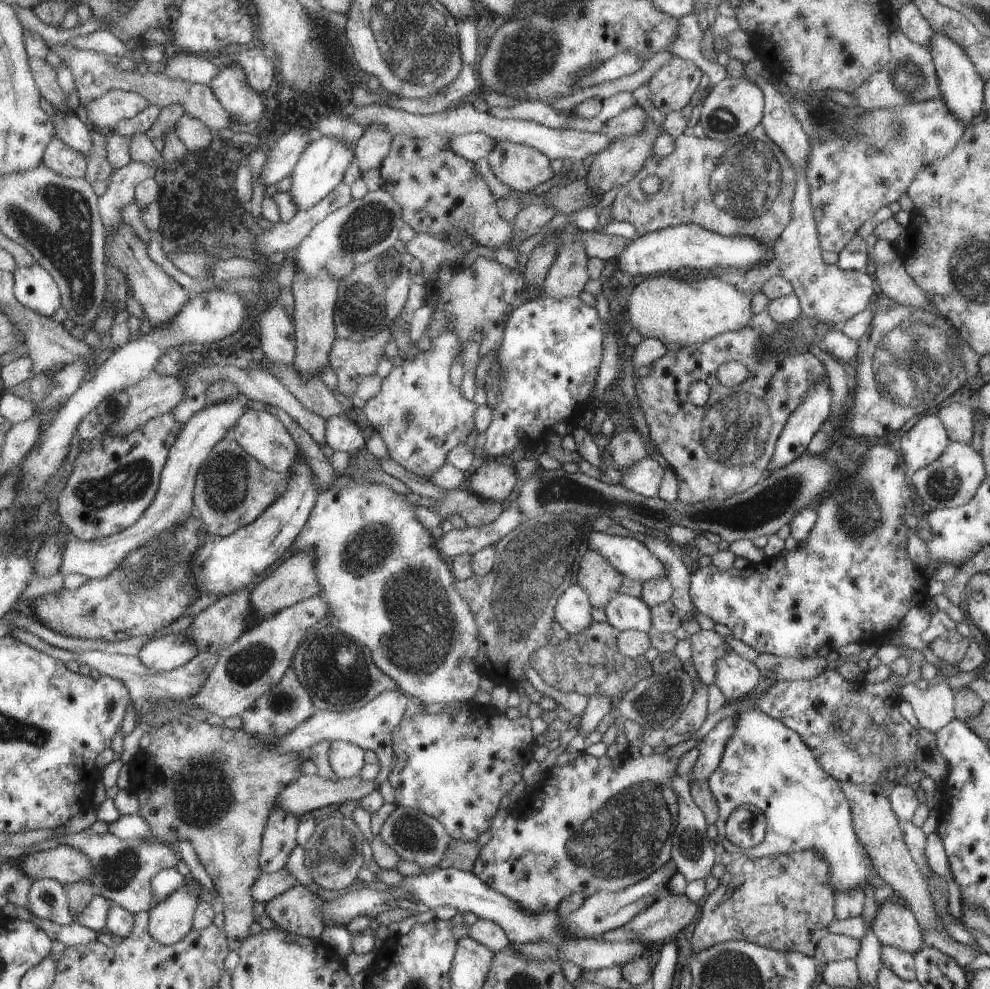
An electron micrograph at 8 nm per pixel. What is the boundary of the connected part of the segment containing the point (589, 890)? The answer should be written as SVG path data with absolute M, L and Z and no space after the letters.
M628 751L620 754L618 759L602 757L595 758L592 754L578 754L576 759L568 764L556 766L548 770L533 791L528 793L521 799L518 808L508 814L508 818L504 820L504 824L495 830L488 844L481 849L479 860L476 861L475 868L472 873L481 881L492 888L494 892L500 892L502 896L506 896L510 902L520 904L522 910L526 910L528 914L548 914L559 910L559 906L563 903L564 898L571 897L572 894L584 894L584 897L592 897L592 894L605 892L620 892L630 888L630 886L643 881L644 878L651 877L656 870L662 869L671 861L672 834L676 830L676 824L679 820L678 794L672 788L672 778L678 774L680 766L680 757L668 758L666 754L653 753L651 756L640 756L640 758L632 758Z

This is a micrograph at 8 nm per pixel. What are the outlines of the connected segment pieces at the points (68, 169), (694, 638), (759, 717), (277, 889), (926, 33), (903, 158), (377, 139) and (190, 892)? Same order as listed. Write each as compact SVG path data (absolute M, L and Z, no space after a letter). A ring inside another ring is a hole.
M57 137L47 149L45 164L66 178L84 178L88 172L87 156L78 150L72 150Z
M701 629L690 634L687 639L691 643L692 663L696 667L700 681L706 685L712 685L714 672L716 672L716 660L722 654L730 652L730 646L715 631Z
M748 709L738 713L736 730L730 740L726 742L726 750L719 766L708 778L708 784L712 795L719 806L717 842L720 842L730 853L744 854L750 858L766 858L768 856L780 856L780 854L792 854L804 850L814 850L820 854L824 862L831 867L828 874L828 882L835 894L846 890L865 890L872 880L873 875L879 875L871 855L867 848L860 843L858 832L854 828L854 816L851 815L851 806L847 796L843 794L839 781L828 775L819 766L814 752L794 730L784 726L779 719L764 714L760 710ZM740 804L752 804L764 812L767 821L767 830L764 840L757 846L748 849L736 848L727 840L726 818L730 812Z
M286 869L277 873L260 873L258 880L252 885L252 898L258 902L268 903L280 894L297 886L297 879Z
M912 3L903 4L895 14L896 22L901 32L910 38L912 42L930 49L930 38L935 30L930 27L920 10Z
M936 98L904 108L880 108L862 114L856 122L856 138L836 134L830 134L828 140L809 138L810 156L804 174L810 184L810 200L822 251L839 254L880 208L898 201L899 195L908 191L920 170L952 153L966 132L967 123L956 118L942 98Z
M370 126L354 146L355 159L361 171L379 168L382 160L391 152L392 136L380 128Z
M186 878L185 885L149 910L148 930L152 938L165 945L180 942L192 929L196 907L202 902L201 886Z

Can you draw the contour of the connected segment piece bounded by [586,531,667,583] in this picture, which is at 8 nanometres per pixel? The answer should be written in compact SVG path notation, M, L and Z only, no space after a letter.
M593 531L586 549L598 550L627 580L640 582L666 578L664 564L641 542L632 537L608 536Z

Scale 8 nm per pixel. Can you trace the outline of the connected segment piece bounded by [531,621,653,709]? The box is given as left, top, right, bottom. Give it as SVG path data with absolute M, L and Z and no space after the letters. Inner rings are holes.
M593 621L584 633L570 635L556 622L552 641L532 654L531 663L536 665L540 676L549 679L552 686L563 691L576 691L586 697L592 694L610 696L610 709L615 708L640 680L653 674L651 662L644 655L627 658L620 653L617 646L618 633L607 621ZM579 664L584 664L583 675L579 674Z

